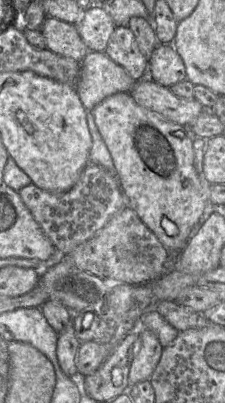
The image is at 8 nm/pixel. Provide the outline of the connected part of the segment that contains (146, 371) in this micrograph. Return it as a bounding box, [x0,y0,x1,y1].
[129,328,163,387]

